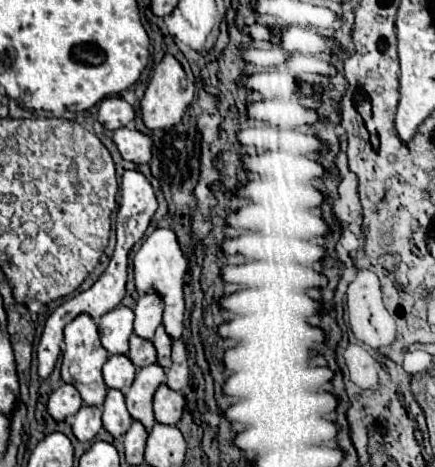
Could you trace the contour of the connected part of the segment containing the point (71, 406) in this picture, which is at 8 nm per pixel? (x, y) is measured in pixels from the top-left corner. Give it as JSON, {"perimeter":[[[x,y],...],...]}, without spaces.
{"perimeter":[[[61,383],[61,387],[51,393],[47,409],[55,421],[63,421],[65,417],[75,415],[77,409],[81,409],[81,395],[73,385]]]}

